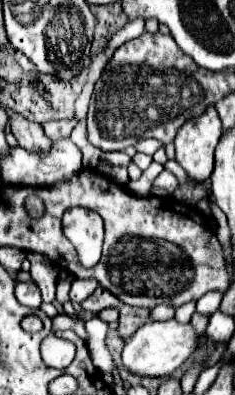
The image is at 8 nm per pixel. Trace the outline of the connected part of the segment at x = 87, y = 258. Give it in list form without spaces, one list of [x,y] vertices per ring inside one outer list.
[[[71,207],[63,215],[63,233],[77,249],[83,267],[99,263],[103,247],[103,223],[95,211]]]

